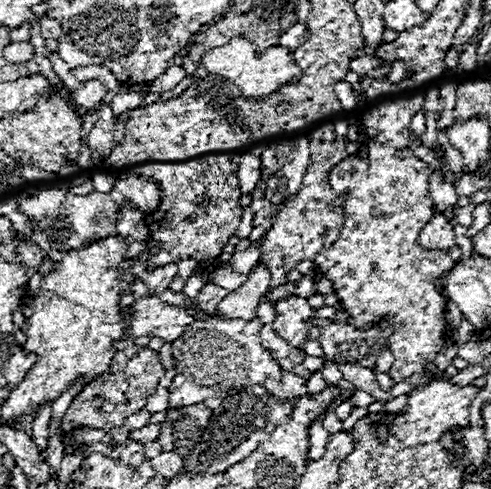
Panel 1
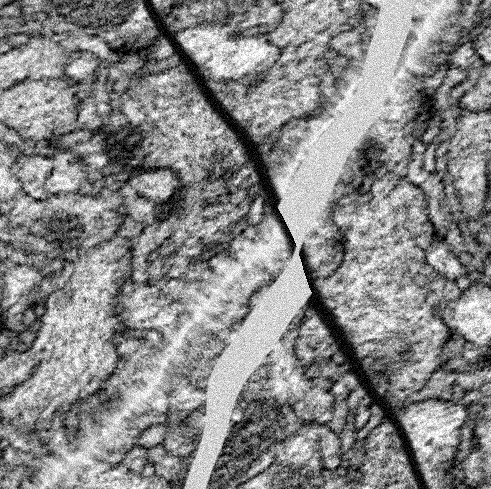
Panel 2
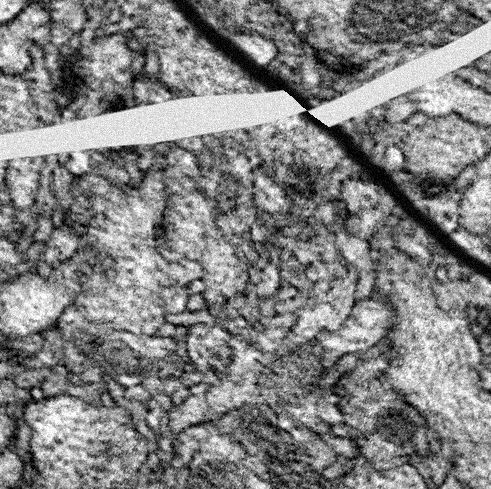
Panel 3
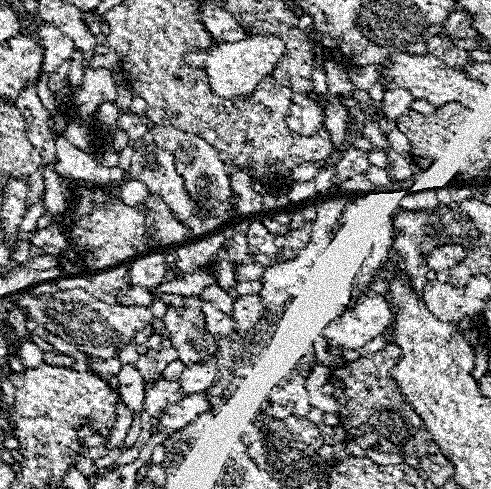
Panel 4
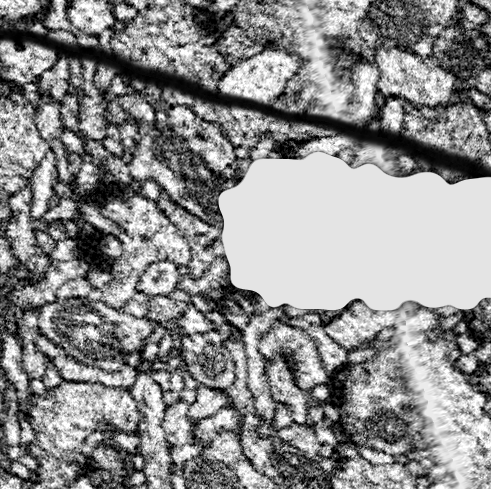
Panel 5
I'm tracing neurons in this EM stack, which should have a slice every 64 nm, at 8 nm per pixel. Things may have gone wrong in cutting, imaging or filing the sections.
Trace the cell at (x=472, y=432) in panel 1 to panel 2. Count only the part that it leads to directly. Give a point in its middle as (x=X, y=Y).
(x=474, y=465)

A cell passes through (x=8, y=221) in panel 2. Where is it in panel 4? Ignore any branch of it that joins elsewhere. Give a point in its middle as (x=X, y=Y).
(x=474, y=224)

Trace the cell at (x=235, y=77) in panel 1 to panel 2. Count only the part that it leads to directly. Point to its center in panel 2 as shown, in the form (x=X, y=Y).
(x=223, y=59)

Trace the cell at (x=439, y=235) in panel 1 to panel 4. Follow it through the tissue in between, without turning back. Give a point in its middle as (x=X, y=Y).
(x=52, y=239)

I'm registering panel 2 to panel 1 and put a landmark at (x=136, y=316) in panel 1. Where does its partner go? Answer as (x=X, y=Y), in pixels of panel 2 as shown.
(x=135, y=307)

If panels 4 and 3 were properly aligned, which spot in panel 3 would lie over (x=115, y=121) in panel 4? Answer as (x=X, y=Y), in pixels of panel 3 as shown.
(x=126, y=88)

